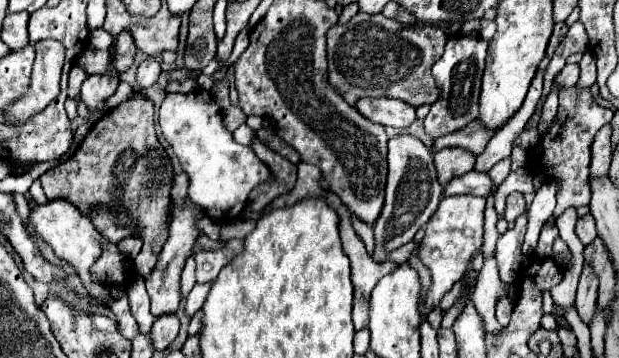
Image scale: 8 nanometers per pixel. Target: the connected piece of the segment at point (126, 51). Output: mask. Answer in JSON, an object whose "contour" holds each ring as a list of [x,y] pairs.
{"contour":[[[122,31],[116,39],[116,69],[122,73],[126,71],[132,63],[134,63],[134,55],[136,55],[136,45],[134,45],[134,37],[130,35],[130,31]]]}

